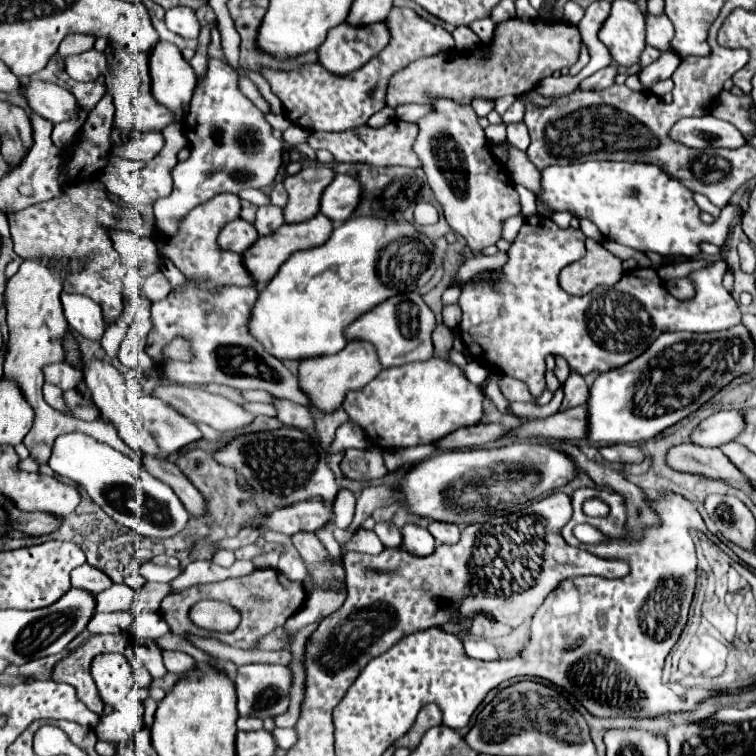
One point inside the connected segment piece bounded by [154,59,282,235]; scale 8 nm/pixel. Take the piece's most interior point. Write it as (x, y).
(231, 146)

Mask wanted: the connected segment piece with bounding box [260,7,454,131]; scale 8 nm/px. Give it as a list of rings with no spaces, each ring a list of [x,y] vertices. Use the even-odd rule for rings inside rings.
[[[394,7],[386,21],[390,25],[390,31],[394,33],[388,49],[384,49],[380,55],[376,55],[354,73],[326,73],[320,63],[310,63],[292,71],[278,71],[270,67],[260,69],[260,73],[270,83],[272,93],[282,101],[286,117],[294,125],[300,125],[306,131],[346,131],[360,127],[368,121],[370,115],[386,107],[384,95],[388,89],[388,81],[396,71],[404,69],[416,59],[432,57],[454,47],[454,39],[444,27],[424,21],[412,9]],[[368,91],[374,93],[374,97],[368,95]]]

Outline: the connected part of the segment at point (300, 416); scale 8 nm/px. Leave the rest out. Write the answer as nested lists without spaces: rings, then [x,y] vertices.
[[[276,399],[274,407],[278,409],[278,419],[284,425],[298,427],[298,429],[304,429],[304,431],[316,435],[316,425],[314,425],[314,419],[312,419],[308,407],[302,407],[292,401],[284,401],[284,399]]]

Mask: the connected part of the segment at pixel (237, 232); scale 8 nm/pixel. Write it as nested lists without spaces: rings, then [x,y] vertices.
[[[240,217],[234,219],[232,223],[228,223],[220,231],[220,237],[218,237],[220,247],[230,249],[234,253],[244,253],[256,241],[258,241],[258,233],[256,233],[254,225],[248,223],[248,221],[244,221],[244,219],[240,219]]]

